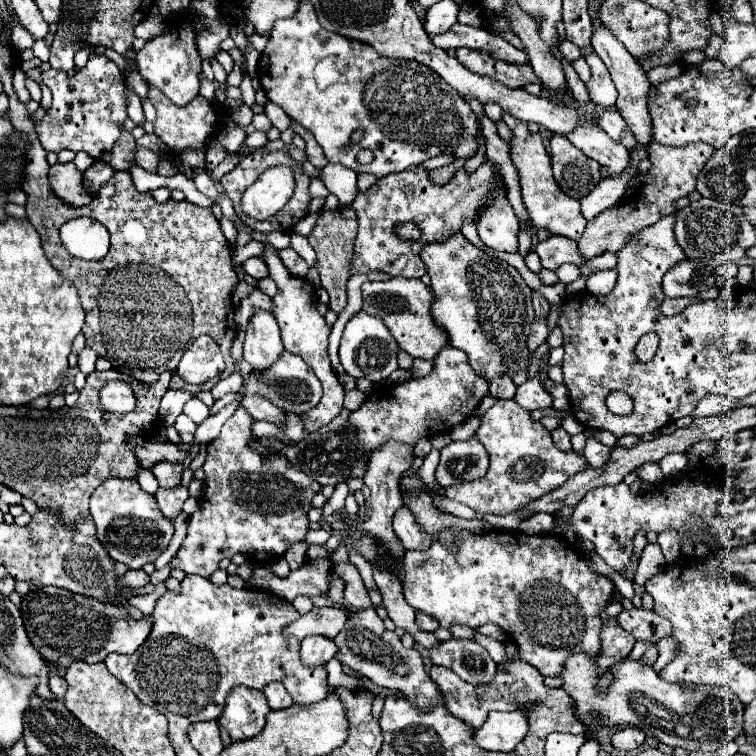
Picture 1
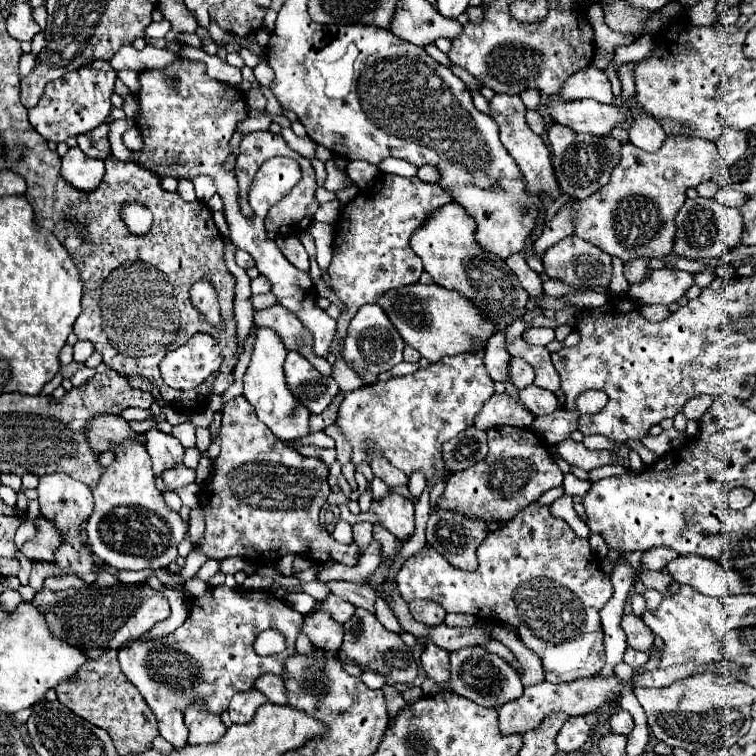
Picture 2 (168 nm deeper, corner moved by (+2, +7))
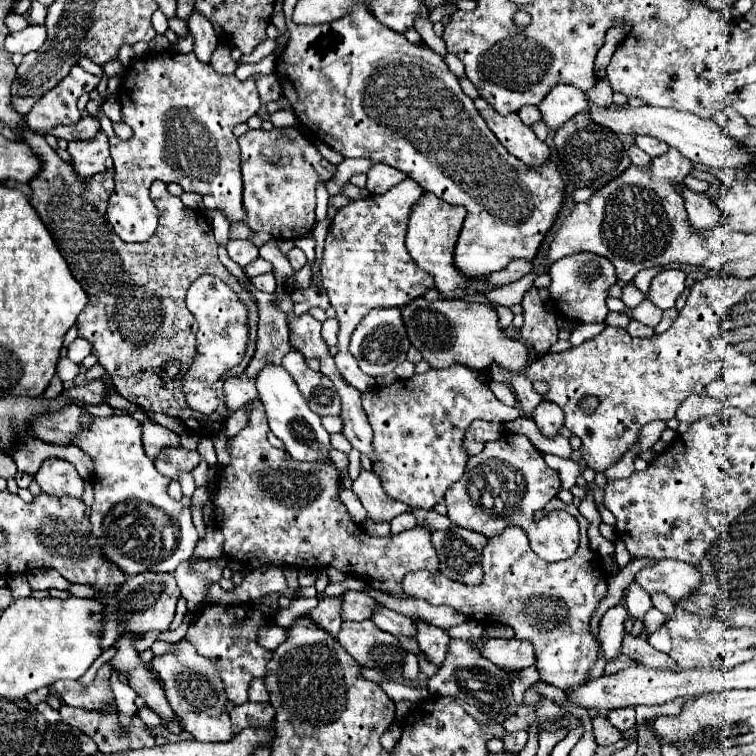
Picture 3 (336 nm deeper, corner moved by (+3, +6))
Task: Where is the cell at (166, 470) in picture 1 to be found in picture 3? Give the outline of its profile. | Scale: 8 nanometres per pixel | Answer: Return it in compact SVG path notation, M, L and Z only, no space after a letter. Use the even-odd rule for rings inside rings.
M146 420L146 422L142 422L142 444L144 444L146 456L150 460L154 460L162 448L180 446L180 438L178 438L178 434L156 424L154 420Z

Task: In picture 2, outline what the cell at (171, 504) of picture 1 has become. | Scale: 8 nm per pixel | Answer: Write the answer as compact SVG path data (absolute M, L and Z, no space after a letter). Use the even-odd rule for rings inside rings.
M179 465L179 467L173 467L173 469L165 471L165 475L161 475L161 479L163 479L163 483L169 491L175 491L183 485L193 483L195 481L195 471L187 469L185 465Z

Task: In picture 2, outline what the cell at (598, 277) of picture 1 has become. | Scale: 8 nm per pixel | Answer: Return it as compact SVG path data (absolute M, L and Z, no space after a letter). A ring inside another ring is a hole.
M569 235L565 239L561 239L561 243L553 245L549 251L543 253L543 267L545 273L549 277L561 279L565 283L577 285L577 287L609 287L611 275L613 275L613 265L611 265L611 257L607 253L603 253L601 249L597 249L595 245L583 241L581 237Z

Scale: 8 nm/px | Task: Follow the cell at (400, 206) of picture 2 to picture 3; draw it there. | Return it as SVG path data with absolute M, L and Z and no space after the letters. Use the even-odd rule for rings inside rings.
M406 178L404 182L390 188L386 194L370 194L364 200L354 200L348 206L338 210L338 216L332 220L324 254L320 260L322 286L328 292L330 304L336 310L336 318L340 322L338 332L338 354L334 356L336 366L346 382L350 382L360 392L366 392L376 386L376 380L364 374L358 368L356 358L348 352L350 336L358 322L372 308L392 308L404 306L414 298L424 296L426 290L434 288L432 274L420 270L416 262L412 262L406 246L406 226L412 206L424 194L418 182Z

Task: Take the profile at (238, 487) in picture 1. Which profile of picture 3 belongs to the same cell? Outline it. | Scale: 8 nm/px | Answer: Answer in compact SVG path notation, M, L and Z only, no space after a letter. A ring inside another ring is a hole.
M260 400L250 404L250 422L238 436L228 438L230 444L230 466L220 470L218 476L218 492L214 504L228 504L224 508L216 508L216 524L220 526L226 542L224 556L230 560L242 562L246 568L262 568L266 564L274 566L298 566L298 568L314 568L322 570L336 560L336 568L364 578L364 582L380 590L392 598L406 598L402 590L402 580L406 574L416 570L428 570L430 574L438 572L438 556L430 542L428 528L412 528L388 538L368 536L358 524L354 524L348 516L346 506L338 498L340 478L332 462L316 464L316 462L296 462L288 458L284 448L274 448L268 440L268 420L264 414L264 406Z

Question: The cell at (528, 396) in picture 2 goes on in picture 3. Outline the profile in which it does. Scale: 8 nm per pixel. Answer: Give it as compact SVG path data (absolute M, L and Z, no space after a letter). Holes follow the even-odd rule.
M542 400L534 412L534 422L538 424L538 428L544 436L552 438L552 436L558 436L560 428L564 426L564 414L556 404Z

